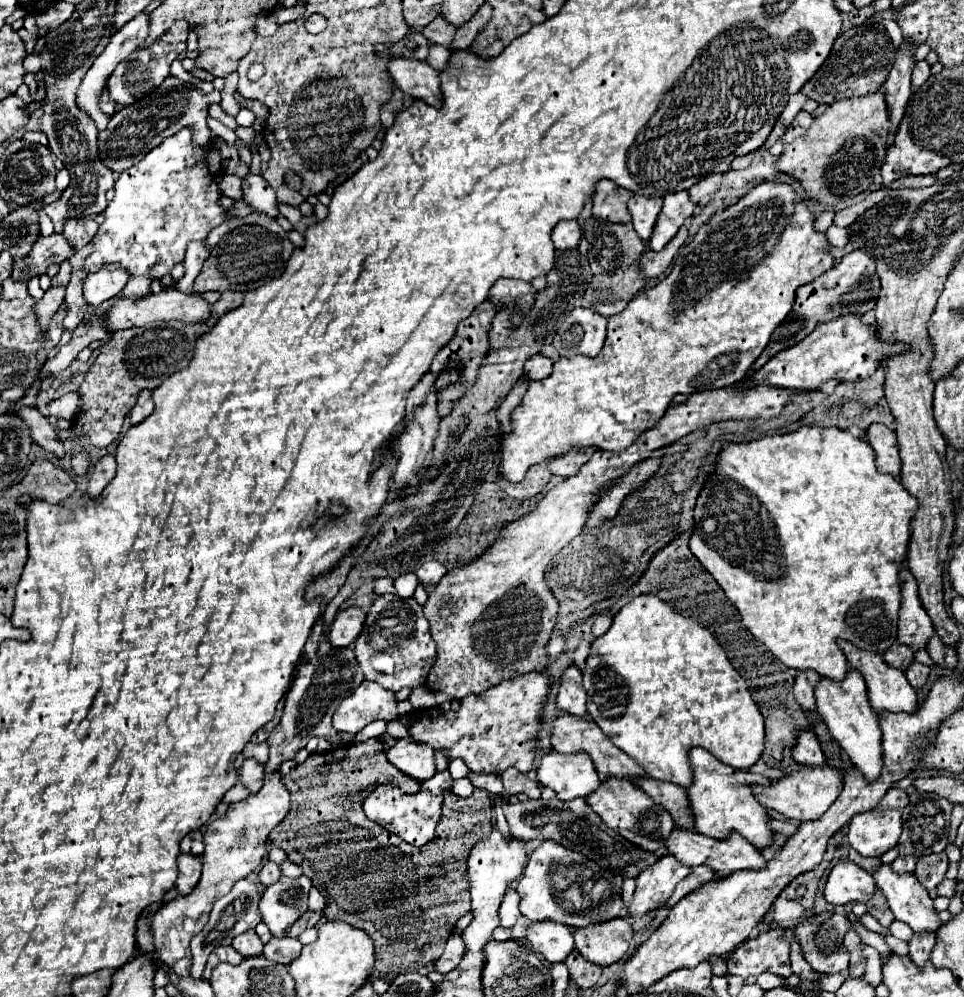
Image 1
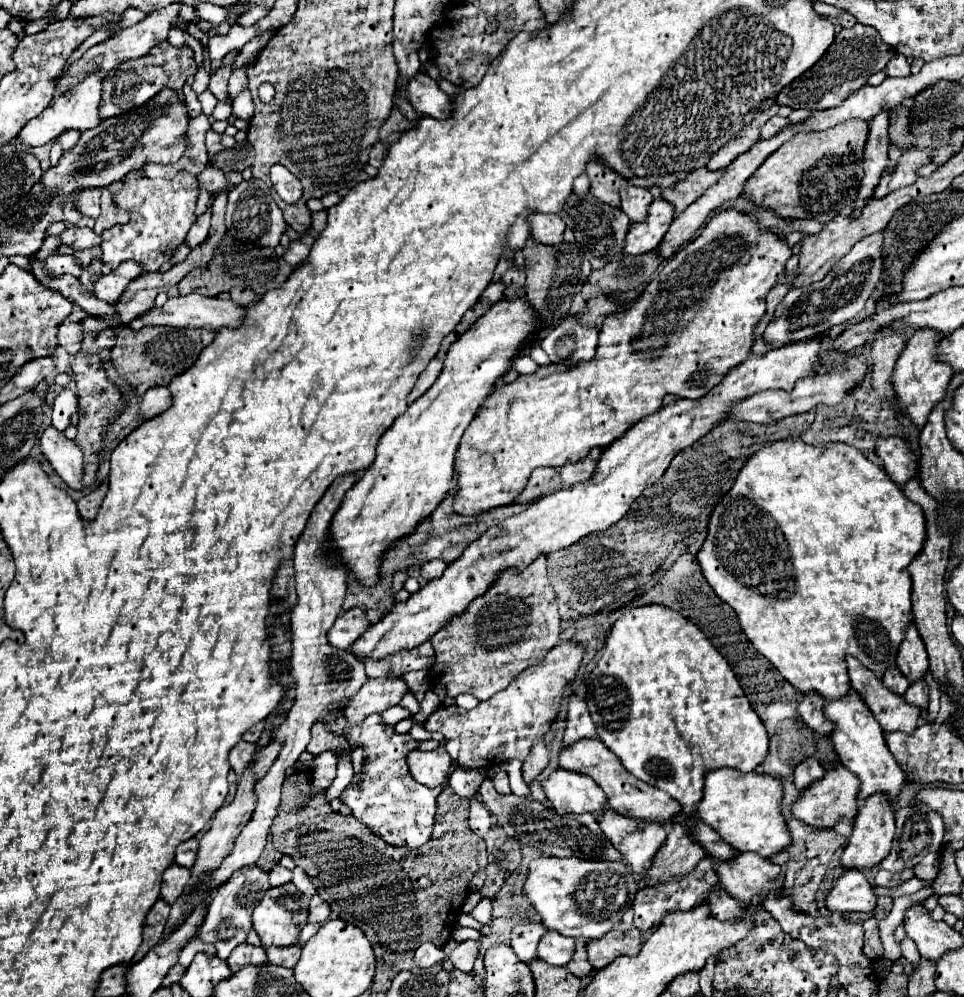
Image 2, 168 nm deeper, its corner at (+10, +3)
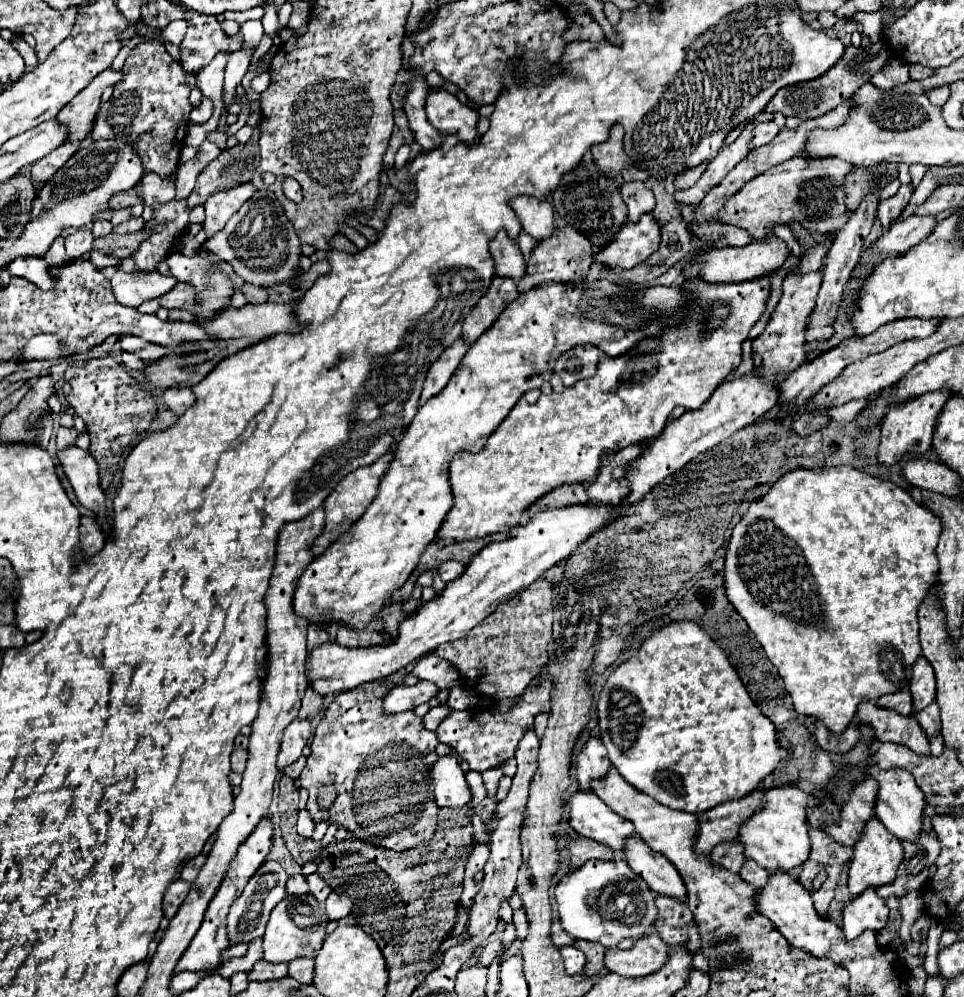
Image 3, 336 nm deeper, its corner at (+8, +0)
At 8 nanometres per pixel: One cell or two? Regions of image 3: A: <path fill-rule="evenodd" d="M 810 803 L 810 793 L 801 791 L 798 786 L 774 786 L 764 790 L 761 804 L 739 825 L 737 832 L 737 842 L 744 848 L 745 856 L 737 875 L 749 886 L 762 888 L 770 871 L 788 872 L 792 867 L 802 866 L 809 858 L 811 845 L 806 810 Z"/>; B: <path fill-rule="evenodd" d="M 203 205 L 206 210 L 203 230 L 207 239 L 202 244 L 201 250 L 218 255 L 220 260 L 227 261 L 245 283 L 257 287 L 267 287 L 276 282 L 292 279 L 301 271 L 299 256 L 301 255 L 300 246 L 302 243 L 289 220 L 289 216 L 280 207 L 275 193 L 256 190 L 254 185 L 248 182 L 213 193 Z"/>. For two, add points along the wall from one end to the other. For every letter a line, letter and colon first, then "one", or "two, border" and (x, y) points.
A: two, border (745, 856), (751, 858), (768, 872)
B: two, border (257, 190), (227, 219), (223, 227), (207, 237)

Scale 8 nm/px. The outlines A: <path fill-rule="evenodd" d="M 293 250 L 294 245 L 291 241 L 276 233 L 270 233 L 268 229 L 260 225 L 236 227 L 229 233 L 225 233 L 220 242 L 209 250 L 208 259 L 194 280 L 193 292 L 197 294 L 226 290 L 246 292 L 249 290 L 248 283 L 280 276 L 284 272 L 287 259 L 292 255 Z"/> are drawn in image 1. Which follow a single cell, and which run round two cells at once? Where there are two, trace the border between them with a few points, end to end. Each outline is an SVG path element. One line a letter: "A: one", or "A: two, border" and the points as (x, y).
A: one

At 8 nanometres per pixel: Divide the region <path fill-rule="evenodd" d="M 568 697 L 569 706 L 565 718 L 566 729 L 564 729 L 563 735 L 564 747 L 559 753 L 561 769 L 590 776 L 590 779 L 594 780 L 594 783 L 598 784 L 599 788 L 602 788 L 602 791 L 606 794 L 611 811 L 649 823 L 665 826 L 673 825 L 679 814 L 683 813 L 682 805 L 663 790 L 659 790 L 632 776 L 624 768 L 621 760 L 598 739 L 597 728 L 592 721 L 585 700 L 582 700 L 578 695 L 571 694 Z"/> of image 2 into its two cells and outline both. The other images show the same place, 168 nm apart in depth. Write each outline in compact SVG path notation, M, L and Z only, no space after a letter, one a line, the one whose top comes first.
M568 695L569 706L565 718L564 747L582 739L598 739L597 728L590 716L588 705L578 695Z
M582 739L572 743L569 747L563 747L559 754L561 769L590 776L590 779L602 788L607 796L607 803L611 806L611 811L622 814L622 816L629 816L629 818L665 826L673 825L679 814L683 813L682 805L669 794L632 776L624 768L621 760L611 750L608 750L600 739Z

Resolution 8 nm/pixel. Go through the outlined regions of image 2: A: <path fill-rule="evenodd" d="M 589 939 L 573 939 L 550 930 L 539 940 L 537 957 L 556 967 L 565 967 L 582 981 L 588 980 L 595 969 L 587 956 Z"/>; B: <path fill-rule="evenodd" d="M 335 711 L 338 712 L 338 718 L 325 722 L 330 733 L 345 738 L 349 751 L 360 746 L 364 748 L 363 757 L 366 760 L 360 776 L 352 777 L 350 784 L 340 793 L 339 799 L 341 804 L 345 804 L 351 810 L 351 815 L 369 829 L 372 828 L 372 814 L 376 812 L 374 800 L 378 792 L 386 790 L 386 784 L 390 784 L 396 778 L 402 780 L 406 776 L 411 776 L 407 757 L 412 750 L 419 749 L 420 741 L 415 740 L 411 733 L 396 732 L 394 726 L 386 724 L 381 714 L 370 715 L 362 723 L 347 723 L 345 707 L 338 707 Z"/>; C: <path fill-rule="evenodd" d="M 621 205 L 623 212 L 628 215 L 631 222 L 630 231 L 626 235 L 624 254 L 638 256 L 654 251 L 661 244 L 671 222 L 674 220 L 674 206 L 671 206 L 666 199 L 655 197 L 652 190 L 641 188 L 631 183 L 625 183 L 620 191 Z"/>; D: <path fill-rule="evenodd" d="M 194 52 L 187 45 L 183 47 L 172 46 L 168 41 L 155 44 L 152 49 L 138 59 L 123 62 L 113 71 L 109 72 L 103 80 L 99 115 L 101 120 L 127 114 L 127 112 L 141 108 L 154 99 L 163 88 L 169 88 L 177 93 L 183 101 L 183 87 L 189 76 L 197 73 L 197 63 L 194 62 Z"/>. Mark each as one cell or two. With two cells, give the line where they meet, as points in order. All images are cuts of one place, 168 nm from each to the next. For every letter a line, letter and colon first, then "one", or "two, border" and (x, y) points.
A: two, border (575, 939), (571, 959), (565, 966)
B: one
C: two, border (655, 197), (649, 203), (645, 217), (641, 221), (631, 223)
D: one

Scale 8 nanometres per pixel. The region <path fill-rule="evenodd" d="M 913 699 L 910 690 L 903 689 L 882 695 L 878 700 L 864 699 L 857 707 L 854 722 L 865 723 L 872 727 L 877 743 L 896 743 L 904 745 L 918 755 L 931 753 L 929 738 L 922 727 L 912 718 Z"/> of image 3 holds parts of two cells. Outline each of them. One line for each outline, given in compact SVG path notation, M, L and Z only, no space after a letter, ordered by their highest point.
M908 689L882 695L876 700L876 703L879 707L893 709L894 711L897 711L898 714L905 716L911 716L913 712L912 694Z
M864 699L857 707L854 722L872 727L877 743L904 745L918 755L931 753L929 738L916 719L898 714L893 709L879 707L876 700Z

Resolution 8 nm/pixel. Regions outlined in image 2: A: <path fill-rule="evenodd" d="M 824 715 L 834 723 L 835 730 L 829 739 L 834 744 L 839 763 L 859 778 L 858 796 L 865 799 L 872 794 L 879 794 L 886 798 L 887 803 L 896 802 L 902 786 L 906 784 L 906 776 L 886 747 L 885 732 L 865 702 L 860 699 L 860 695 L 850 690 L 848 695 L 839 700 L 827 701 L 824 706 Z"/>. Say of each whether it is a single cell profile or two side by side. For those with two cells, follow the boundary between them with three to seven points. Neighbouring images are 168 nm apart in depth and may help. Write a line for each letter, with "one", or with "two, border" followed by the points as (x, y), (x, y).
A: one

